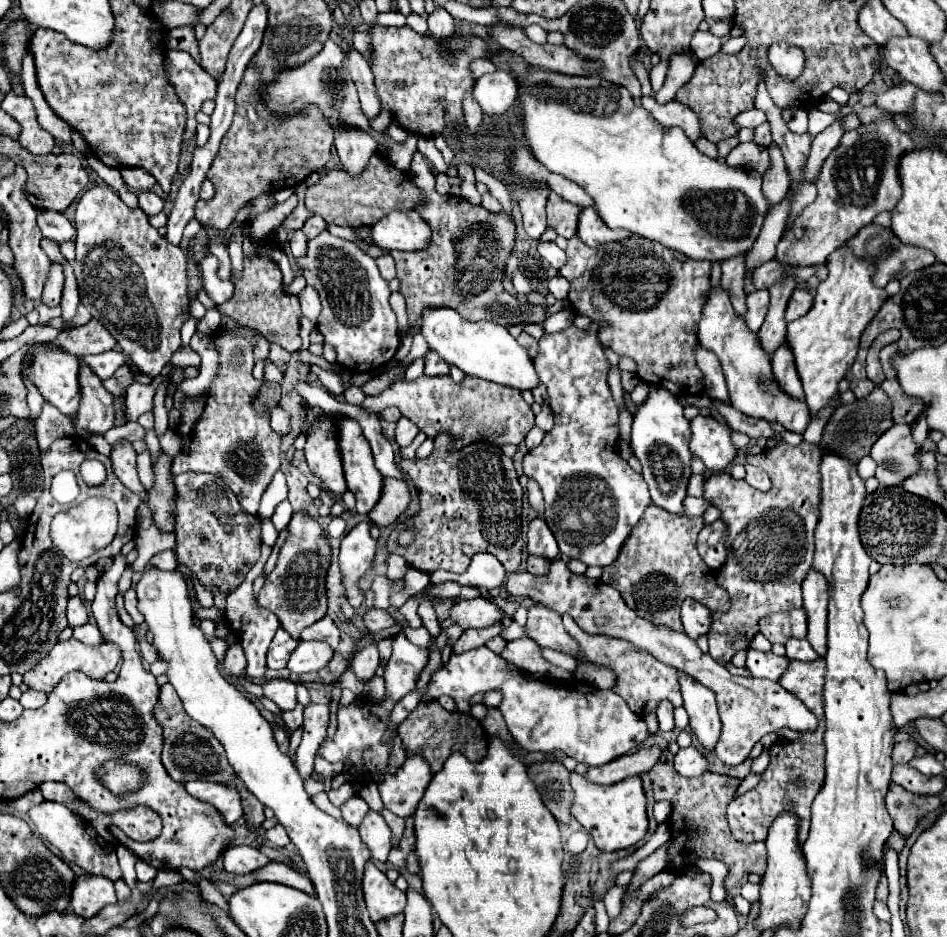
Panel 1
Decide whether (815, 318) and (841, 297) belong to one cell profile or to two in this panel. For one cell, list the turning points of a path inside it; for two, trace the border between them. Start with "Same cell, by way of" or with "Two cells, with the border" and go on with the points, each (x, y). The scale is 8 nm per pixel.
Same cell, by way of (830, 309)

